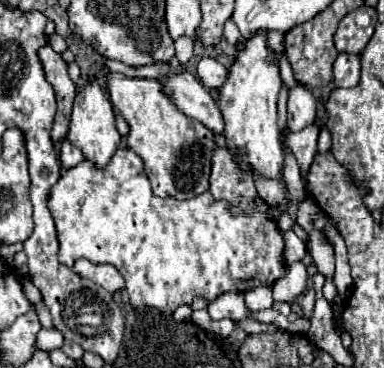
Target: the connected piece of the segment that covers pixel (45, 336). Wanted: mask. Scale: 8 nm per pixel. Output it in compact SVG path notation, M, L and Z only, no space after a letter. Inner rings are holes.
M40 329L36 337L36 347L42 351L52 351L52 349L60 349L62 341L64 337L58 329Z

